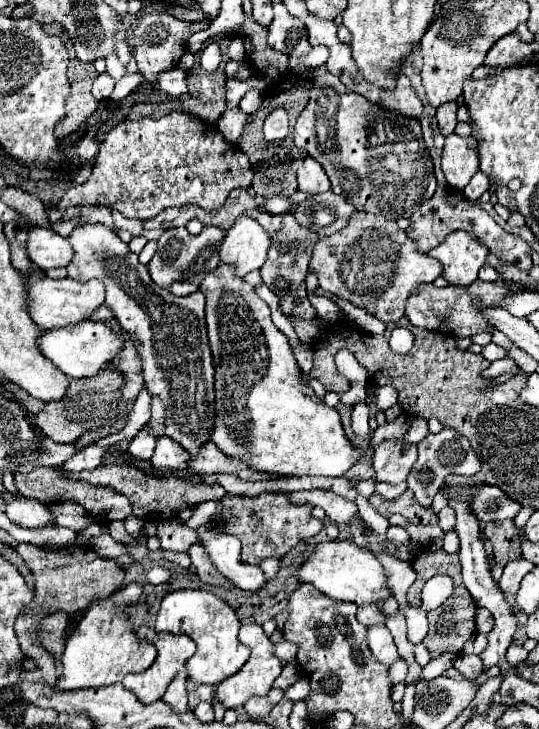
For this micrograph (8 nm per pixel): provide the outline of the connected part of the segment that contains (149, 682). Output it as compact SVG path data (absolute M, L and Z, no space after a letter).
M141 626L141 628L137 630L137 634L149 638L149 640L157 646L159 654L157 654L155 662L153 662L143 674L127 674L127 678L123 680L123 686L125 686L127 690L135 692L135 696L137 696L143 704L151 704L151 702L163 698L163 694L165 694L169 682L175 678L177 670L179 670L179 668L181 668L181 666L195 654L195 642L193 642L189 636L185 636L185 634L155 632L153 628L147 628L147 626Z

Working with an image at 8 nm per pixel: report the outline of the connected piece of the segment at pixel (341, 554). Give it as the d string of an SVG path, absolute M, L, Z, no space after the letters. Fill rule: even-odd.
M349 540L317 544L311 558L299 568L299 580L313 584L317 590L321 590L331 598L349 600L355 602L357 606L385 602L387 598L393 596L387 582L387 572L381 566L381 562L375 558L375 554L371 550L359 548L355 542Z

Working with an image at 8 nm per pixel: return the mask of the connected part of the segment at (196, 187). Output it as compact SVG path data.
M171 112L159 120L143 118L139 122L125 120L117 124L101 144L91 178L71 188L63 198L63 210L71 206L111 206L127 218L149 220L169 206L201 206L203 210L219 210L227 194L237 188L249 188L253 180L253 166L245 152L231 146L213 124L185 112Z

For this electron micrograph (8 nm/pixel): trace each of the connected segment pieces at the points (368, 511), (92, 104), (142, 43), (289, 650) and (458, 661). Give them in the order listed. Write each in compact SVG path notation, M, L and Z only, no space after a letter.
M359 496L355 502L357 502L357 506L359 506L359 514L361 514L361 518L365 520L365 524L369 524L369 526L377 532L379 538L387 538L387 536L385 536L385 532L387 532L387 528L389 528L387 518L381 516L375 508L371 508L369 502L367 502L367 498Z
M44 24L43 28L48 34L61 37L67 46L69 60L71 60L67 71L69 84L71 84L71 92L69 92L67 106L65 106L67 114L63 120L59 120L59 124L55 128L55 136L65 138L65 136L73 134L97 110L97 102L91 96L91 84L97 78L97 70L92 62L83 64L77 60L73 42L60 24Z
M167 12L145 14L141 20L125 14L123 24L127 28L127 44L129 44L129 48L135 54L139 72L145 78L143 84L145 84L146 88L155 88L155 82L159 78L159 73L171 70L171 68L177 66L179 58L183 56L183 52L187 48L187 40L189 40L191 34L195 34L195 32L199 32L199 30L203 30L203 28L209 26L209 24L203 24L203 22L195 22L195 24L183 22L183 20L173 18Z
M281 642L281 644L277 644L277 658L283 662L293 662L297 656L297 650L299 650L299 644Z
M459 654L457 658L455 658L455 664L453 664L465 678L469 678L469 680L477 680L481 674L483 674L483 670L485 670L485 666L483 666L483 660L479 658L479 656L467 656L467 654Z

